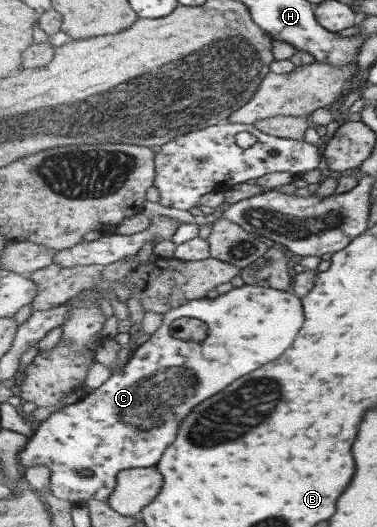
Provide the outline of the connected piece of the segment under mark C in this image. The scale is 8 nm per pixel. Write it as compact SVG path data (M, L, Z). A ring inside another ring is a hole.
M252 284L234 287L216 298L187 302L163 315L164 324L136 348L122 369L113 372L104 384L75 403L48 416L18 454L21 471L36 465L48 466L52 470L53 494L60 500L70 501L73 507L89 505L92 500L108 503L123 470L156 466L167 452L166 448L176 440L178 426L192 408L228 388L236 378L280 358L304 326L304 308L299 295L291 290ZM82 468L91 470L92 475L80 474L78 470Z

